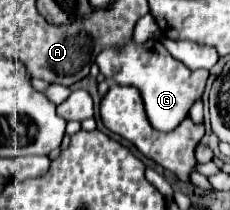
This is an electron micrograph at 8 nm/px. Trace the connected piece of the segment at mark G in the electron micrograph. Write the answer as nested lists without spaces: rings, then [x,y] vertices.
[[[156,39],[146,41],[144,45],[128,41],[126,47],[108,47],[106,51],[98,53],[96,65],[106,79],[116,81],[118,85],[132,85],[140,91],[148,121],[158,131],[172,131],[188,115],[192,103],[202,97],[208,79],[208,71],[190,71],[180,61],[176,61]]]

